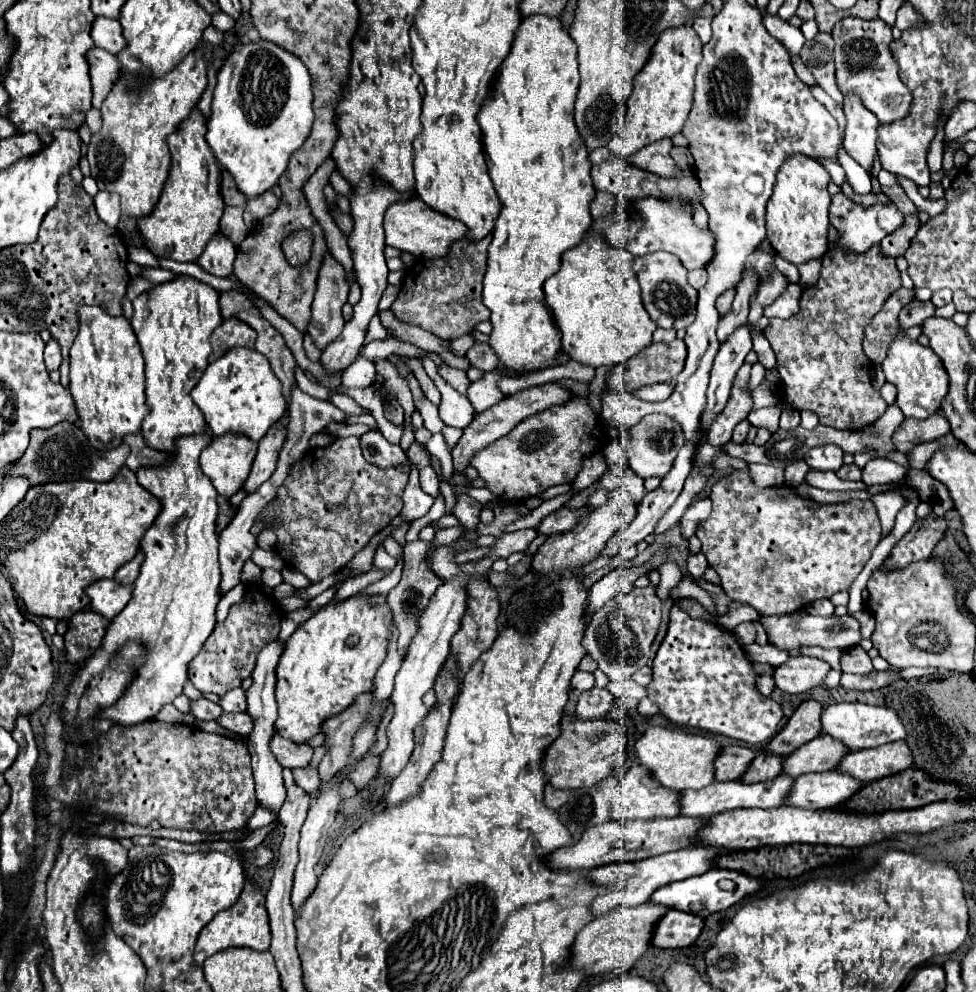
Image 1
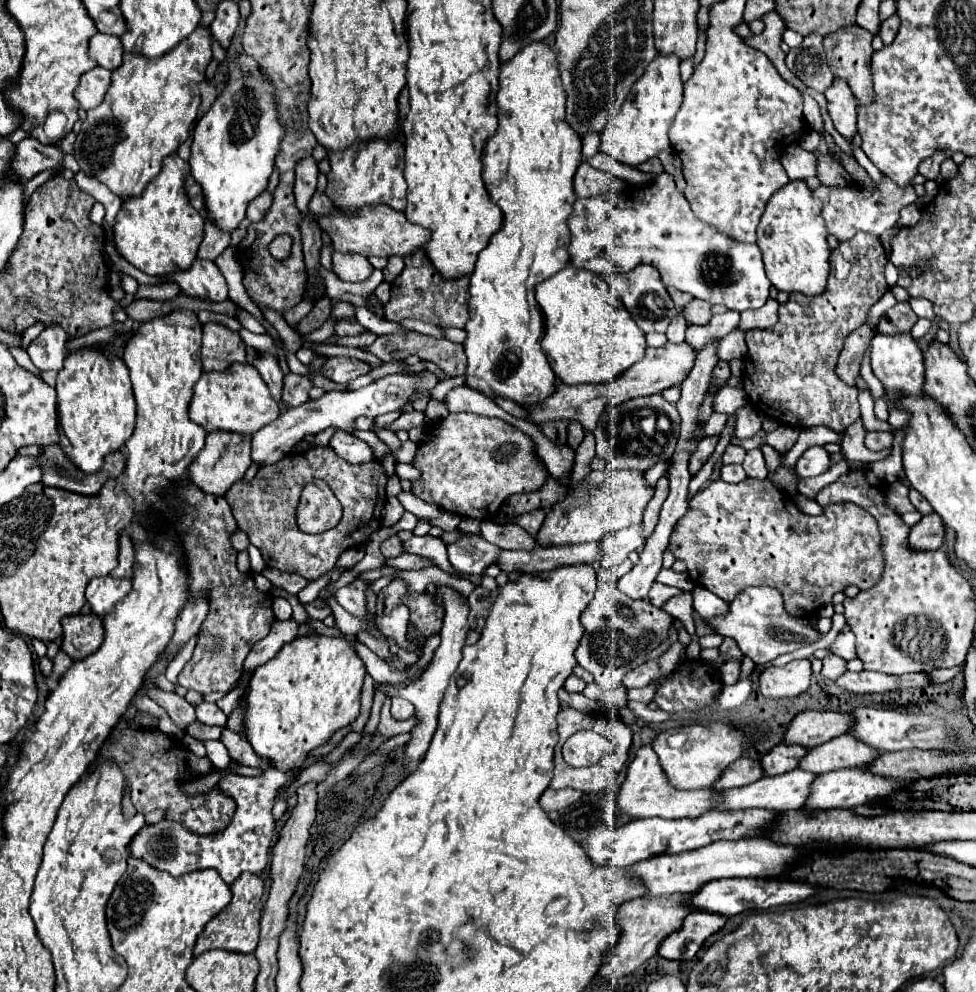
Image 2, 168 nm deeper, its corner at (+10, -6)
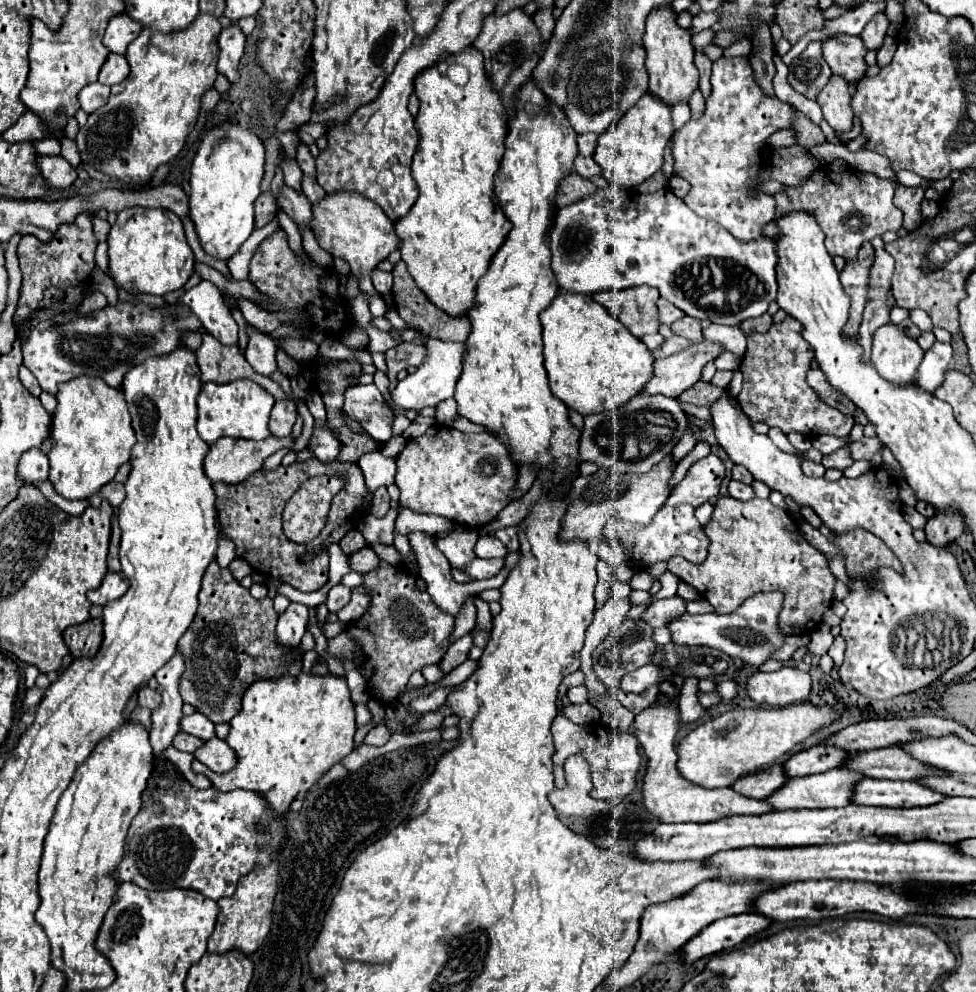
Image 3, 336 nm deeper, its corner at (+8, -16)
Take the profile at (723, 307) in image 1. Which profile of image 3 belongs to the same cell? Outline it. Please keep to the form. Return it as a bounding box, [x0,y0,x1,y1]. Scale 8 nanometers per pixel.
[670,316,702,342]

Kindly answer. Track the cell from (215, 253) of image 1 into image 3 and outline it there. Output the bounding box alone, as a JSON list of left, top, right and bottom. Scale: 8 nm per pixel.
[180,280,238,344]

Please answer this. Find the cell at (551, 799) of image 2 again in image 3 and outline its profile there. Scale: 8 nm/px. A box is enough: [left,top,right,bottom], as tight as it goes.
[548,756,612,816]

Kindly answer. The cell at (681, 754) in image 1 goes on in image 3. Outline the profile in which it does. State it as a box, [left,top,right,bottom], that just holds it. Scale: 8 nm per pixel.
[678,702,838,788]

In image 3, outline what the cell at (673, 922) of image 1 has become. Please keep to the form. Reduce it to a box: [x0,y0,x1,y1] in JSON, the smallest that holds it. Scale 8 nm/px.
[682,914,772,964]

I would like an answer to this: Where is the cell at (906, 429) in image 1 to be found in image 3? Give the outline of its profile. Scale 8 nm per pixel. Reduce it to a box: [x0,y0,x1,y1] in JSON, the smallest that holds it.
[850,438,880,460]

